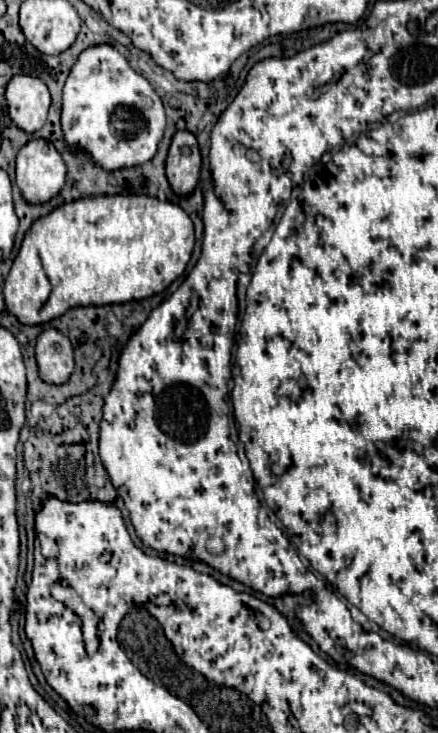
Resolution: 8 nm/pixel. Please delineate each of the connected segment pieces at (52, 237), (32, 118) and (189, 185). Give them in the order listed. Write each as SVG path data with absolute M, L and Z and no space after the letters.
M96 196L96 198L82 198L70 204L64 204L60 208L56 208L54 212L50 212L48 216L36 220L30 228L30 232L26 234L22 248L12 264L12 270L6 278L6 286L4 286L4 304L8 308L8 312L12 316L18 318L18 322L22 324L44 324L50 322L52 318L62 316L66 310L74 308L74 306L102 306L102 304L122 304L122 302L130 302L130 300L142 300L148 296L154 296L162 290L166 290L178 276L184 274L184 268L190 260L194 248L194 226L190 216L178 206L178 204L170 204L170 202L160 202L156 198L150 196Z
M14 76L6 86L6 102L10 120L24 132L36 132L44 126L50 92L44 82L34 76Z
M176 132L166 158L166 178L178 196L188 196L200 178L200 148L190 132Z

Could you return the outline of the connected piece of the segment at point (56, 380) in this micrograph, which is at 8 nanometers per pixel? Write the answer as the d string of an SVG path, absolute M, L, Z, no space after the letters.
M54 328L42 332L36 344L36 362L38 374L46 384L66 384L74 370L74 354L70 340Z

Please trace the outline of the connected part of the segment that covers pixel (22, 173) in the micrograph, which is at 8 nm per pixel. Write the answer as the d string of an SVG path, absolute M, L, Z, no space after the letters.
M30 140L16 156L16 184L30 204L44 204L54 198L64 184L66 166L54 144Z

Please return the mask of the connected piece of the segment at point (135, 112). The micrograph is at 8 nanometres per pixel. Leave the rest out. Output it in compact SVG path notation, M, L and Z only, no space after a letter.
M100 44L80 54L74 68L70 70L62 96L62 132L72 152L86 152L94 164L106 168L106 172L114 172L114 168L132 168L154 158L158 142L164 136L164 128L166 114L160 96L146 78L130 68L128 60L116 48Z

